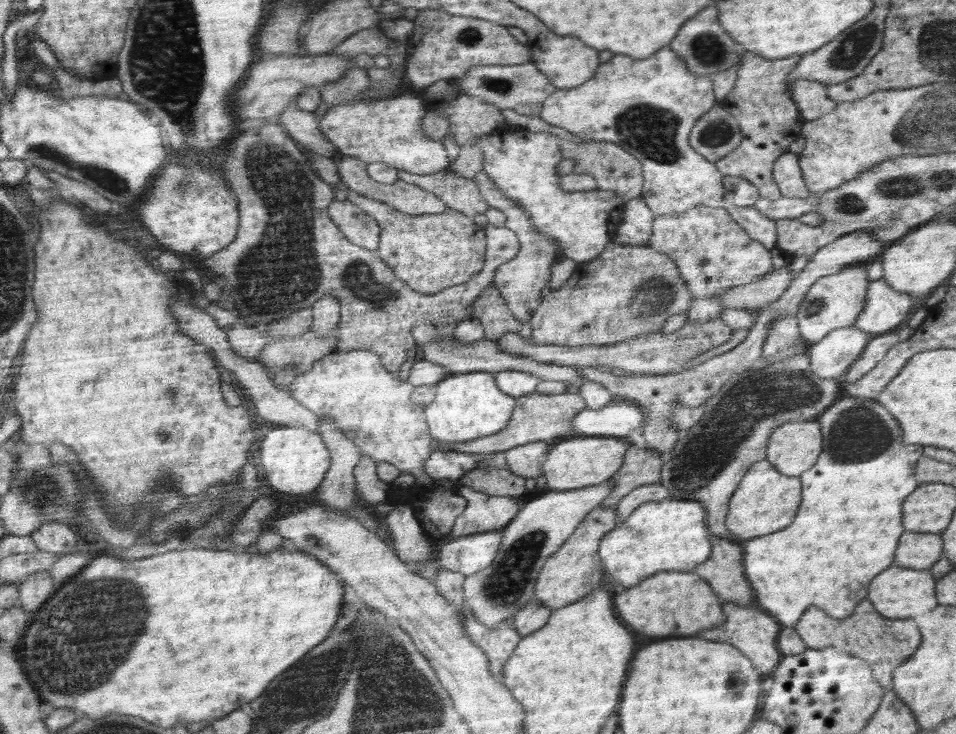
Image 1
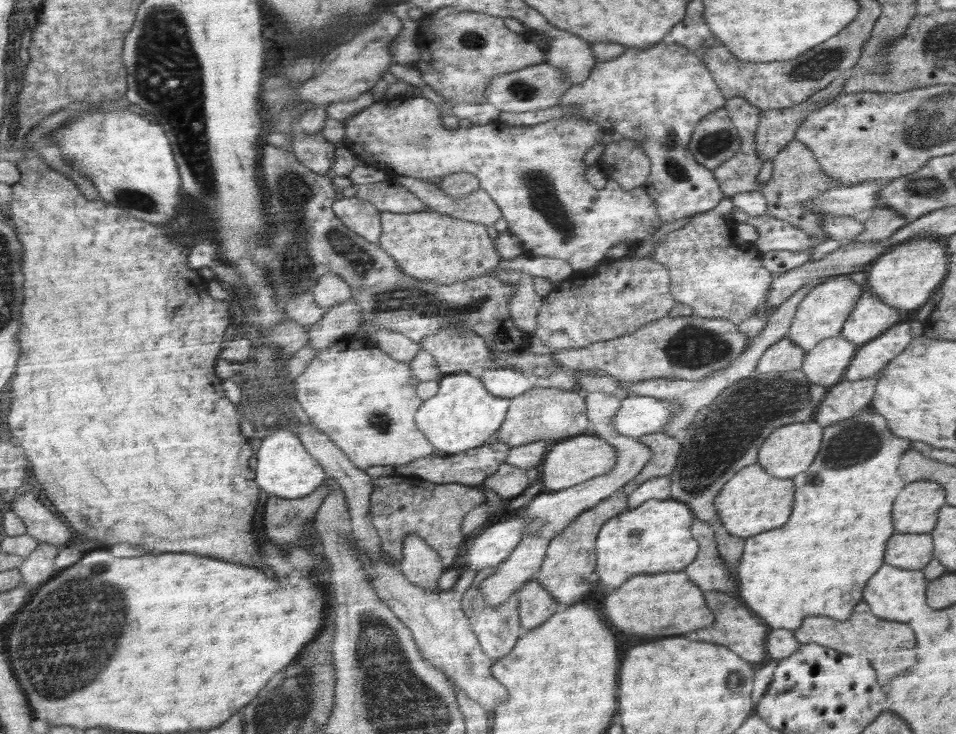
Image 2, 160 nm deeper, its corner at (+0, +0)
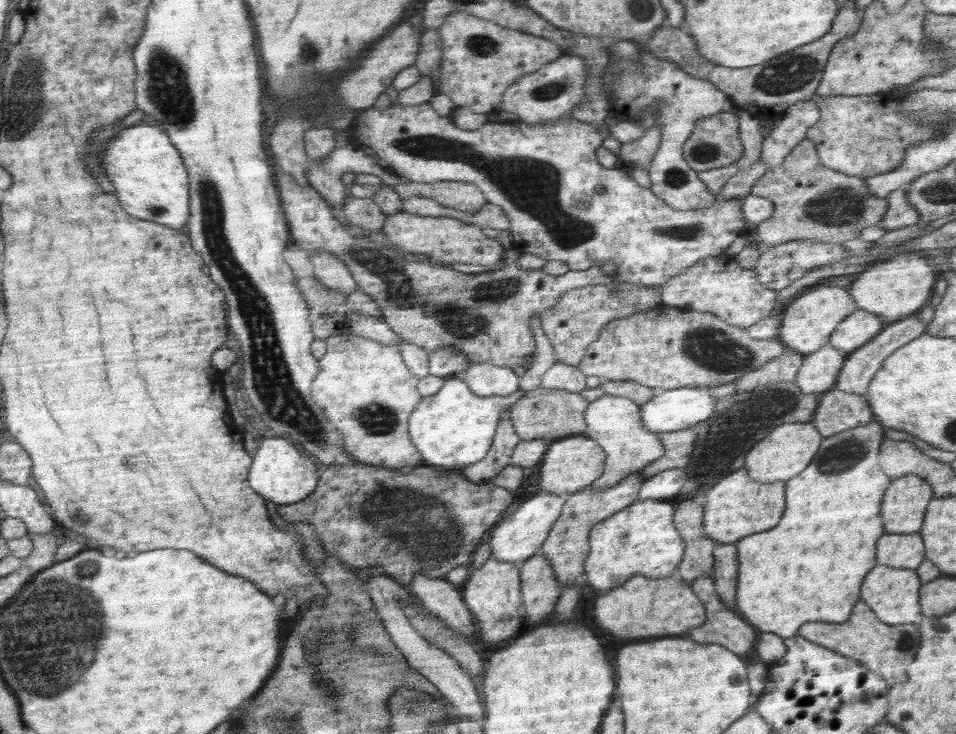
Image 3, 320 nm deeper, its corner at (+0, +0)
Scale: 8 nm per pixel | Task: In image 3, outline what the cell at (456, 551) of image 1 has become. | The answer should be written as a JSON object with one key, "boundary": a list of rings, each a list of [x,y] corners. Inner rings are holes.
{"boundary":[[[540,492],[522,502],[514,513],[506,517],[498,524],[498,527],[494,528],[494,531],[490,532],[491,534],[488,534],[491,555],[494,555],[499,561],[517,562],[523,562],[536,555],[551,533],[551,529],[558,522],[563,504],[567,502],[568,498],[570,498],[569,493],[556,495]]]}

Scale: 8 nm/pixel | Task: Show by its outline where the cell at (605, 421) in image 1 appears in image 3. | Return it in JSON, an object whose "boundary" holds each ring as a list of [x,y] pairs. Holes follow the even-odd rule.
{"boundary":[[[680,387],[666,390],[660,396],[654,396],[650,402],[640,407],[640,420],[644,428],[659,435],[672,434],[675,431],[688,430],[688,427],[698,427],[704,420],[711,419],[715,413],[718,399],[711,396],[708,387]]]}

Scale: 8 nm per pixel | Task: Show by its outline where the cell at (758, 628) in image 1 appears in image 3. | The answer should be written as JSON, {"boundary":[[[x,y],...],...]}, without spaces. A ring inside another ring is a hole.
{"boundary":[[[703,576],[698,579],[689,581],[692,584],[692,589],[697,593],[697,596],[702,603],[708,608],[708,624],[696,628],[696,632],[690,632],[688,636],[692,636],[692,640],[700,642],[700,644],[719,644],[724,648],[731,649],[737,655],[747,653],[752,650],[754,642],[757,641],[759,631],[750,625],[740,615],[737,615],[733,610],[728,610],[726,603],[719,596],[713,577]]]}

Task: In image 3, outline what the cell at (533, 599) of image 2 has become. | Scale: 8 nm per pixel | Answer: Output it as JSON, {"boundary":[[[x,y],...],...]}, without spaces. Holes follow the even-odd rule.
{"boundary":[[[534,555],[521,562],[522,613],[528,622],[541,622],[556,606],[560,582],[548,558]]]}

